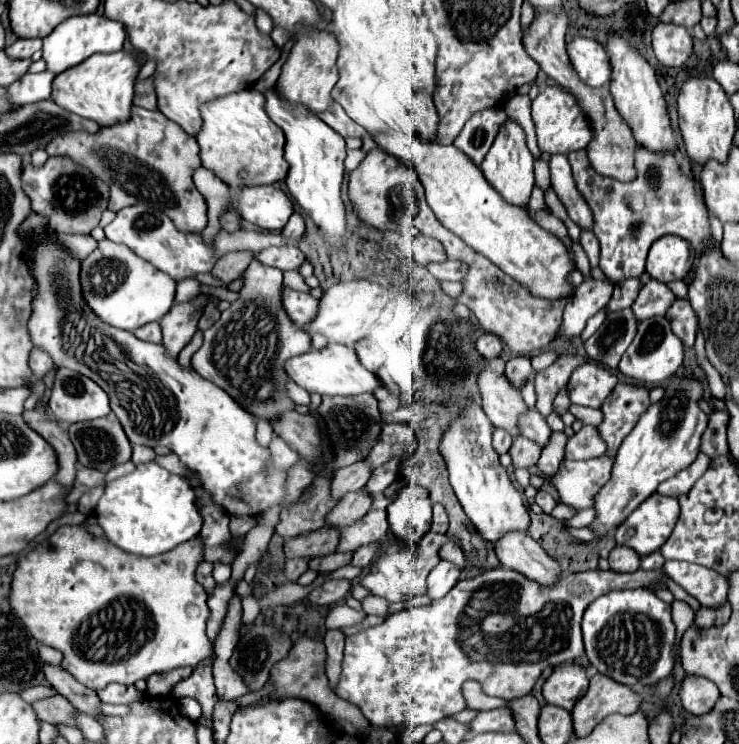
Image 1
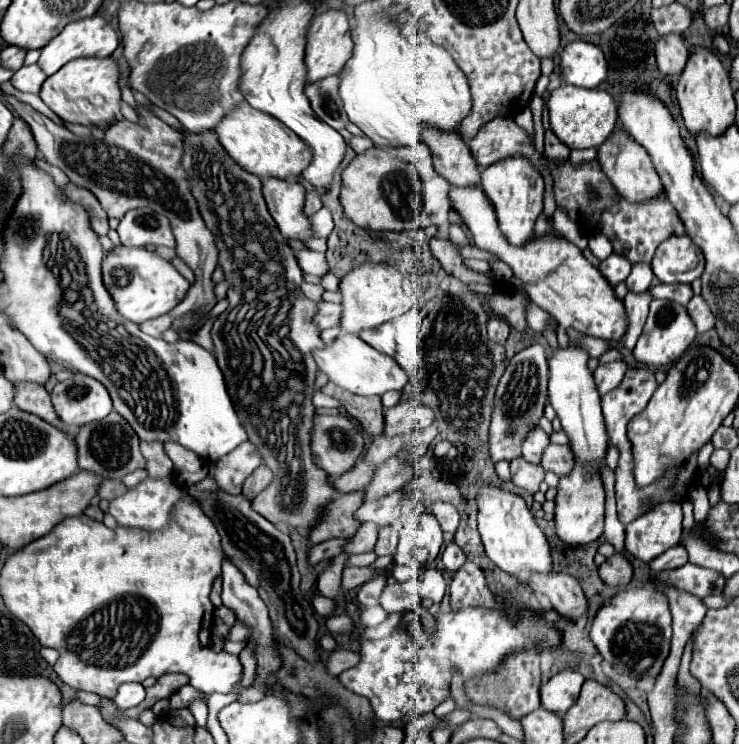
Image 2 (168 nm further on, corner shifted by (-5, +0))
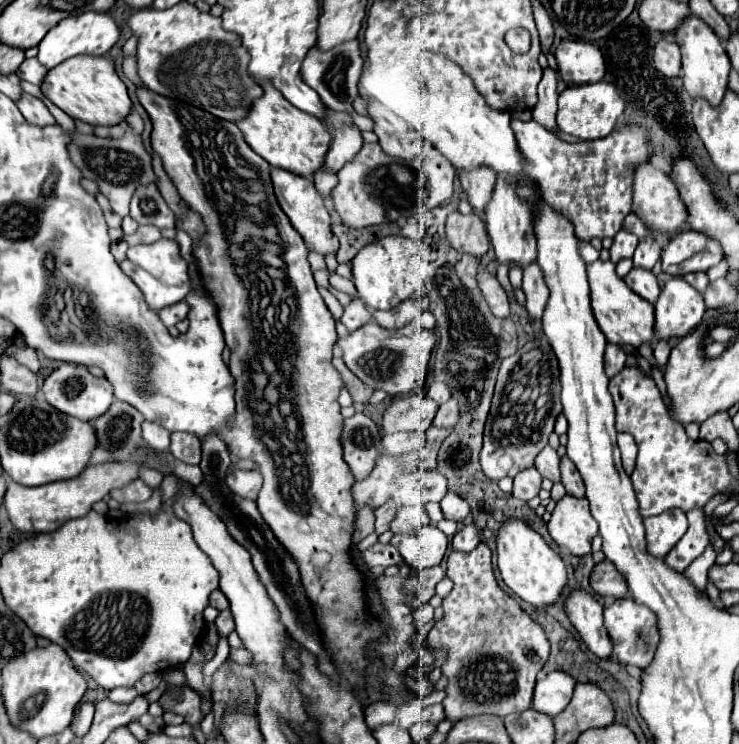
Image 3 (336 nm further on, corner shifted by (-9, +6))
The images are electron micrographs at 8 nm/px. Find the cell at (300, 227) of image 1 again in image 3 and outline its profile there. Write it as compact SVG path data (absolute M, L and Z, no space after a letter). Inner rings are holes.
M346 123L342 127L336 129L336 137L332 141L332 147L326 155L326 167L332 171L342 169L342 165L350 159L354 159L354 155L362 149L362 133L354 123Z

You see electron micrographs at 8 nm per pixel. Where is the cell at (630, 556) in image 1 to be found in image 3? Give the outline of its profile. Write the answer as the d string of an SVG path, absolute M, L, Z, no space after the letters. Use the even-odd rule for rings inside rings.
M602 561L594 565L594 571L590 573L590 587L602 595L602 597L614 597L622 599L628 593L628 585L622 575L618 575L616 567L610 561Z

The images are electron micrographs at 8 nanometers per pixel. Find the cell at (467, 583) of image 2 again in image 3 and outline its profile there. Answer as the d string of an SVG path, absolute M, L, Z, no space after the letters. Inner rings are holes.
M480 543L470 553L452 551L446 563L448 563L446 575L452 579L454 587L442 603L444 619L434 623L434 627L428 633L428 649L430 651L446 649L448 653L446 661L442 663L442 675L448 679L448 685L444 689L446 697L442 701L446 719L458 721L464 715L470 717L470 715L482 715L482 713L504 717L508 713L528 709L532 705L536 675L544 667L550 653L550 643L544 631L496 583L496 577L492 571L492 551L488 549L486 543Z

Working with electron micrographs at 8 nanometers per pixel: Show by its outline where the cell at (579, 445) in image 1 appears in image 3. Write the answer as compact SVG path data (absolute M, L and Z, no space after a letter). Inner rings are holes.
M618 433L618 447L622 453L622 467L624 467L626 475L630 475L634 471L634 463L636 463L636 443L630 435Z

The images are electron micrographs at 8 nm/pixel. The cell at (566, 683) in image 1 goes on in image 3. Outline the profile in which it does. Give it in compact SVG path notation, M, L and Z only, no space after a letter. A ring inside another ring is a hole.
M554 671L544 675L536 681L534 697L532 697L532 709L546 713L550 717L564 711L564 707L570 703L570 697L574 693L576 681L568 673Z

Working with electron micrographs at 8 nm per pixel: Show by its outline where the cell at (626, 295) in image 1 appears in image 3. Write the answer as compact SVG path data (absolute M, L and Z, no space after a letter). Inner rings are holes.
M646 237L638 243L636 251L634 251L634 265L636 267L644 267L644 269L652 269L656 265L656 261L660 259L660 253L662 253L662 243L652 239L652 237Z

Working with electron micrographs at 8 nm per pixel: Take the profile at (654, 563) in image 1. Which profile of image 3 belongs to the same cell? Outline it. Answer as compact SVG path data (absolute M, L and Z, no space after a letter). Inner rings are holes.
M692 509L692 511L686 513L686 517L688 517L688 523L690 523L686 535L676 543L676 547L664 559L666 565L670 565L676 571L684 571L696 557L700 557L704 553L704 549L710 543L708 533L704 529L702 509Z

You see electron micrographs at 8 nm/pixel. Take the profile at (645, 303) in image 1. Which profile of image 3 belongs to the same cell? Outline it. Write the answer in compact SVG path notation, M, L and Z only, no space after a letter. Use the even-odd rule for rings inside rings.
M688 273L684 279L686 279L698 293L704 293L704 291L706 291L706 285L710 283L706 273Z

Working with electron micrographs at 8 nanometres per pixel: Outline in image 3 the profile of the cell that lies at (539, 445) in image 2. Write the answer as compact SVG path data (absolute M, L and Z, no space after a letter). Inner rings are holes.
M548 445L542 449L542 453L536 457L536 469L542 477L550 479L552 483L558 483L562 479L560 475L560 457L558 453Z

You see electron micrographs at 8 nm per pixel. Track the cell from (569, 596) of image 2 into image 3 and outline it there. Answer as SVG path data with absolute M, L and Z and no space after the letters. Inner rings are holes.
M584 589L572 591L566 601L566 613L580 633L580 639L586 647L600 659L612 657L612 641L602 623L602 605Z

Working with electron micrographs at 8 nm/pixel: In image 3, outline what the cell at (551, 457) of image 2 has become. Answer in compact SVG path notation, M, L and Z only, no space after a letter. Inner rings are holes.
M564 457L560 463L560 469L562 469L562 483L566 487L566 493L582 499L586 495L586 489L582 485L582 477L578 469L574 469L574 463L568 457Z

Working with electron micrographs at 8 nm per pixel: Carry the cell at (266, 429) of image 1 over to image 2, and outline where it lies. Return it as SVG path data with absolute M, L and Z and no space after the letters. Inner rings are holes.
M246 441L238 449L234 449L230 455L212 463L208 477L212 477L218 483L218 487L222 487L226 493L238 495L242 493L242 485L246 477L258 465L262 465L262 455L254 447L254 443Z

